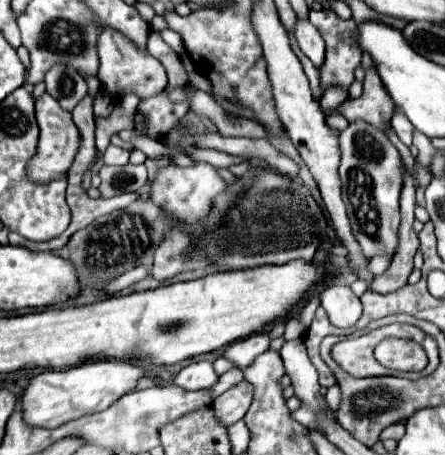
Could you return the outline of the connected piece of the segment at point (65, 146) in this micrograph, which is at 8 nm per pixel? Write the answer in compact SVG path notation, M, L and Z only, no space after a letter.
M44 93L40 99L36 99L36 119L40 125L40 141L38 141L36 155L26 165L26 173L28 173L30 181L44 185L54 179L66 177L66 173L78 153L78 147L80 147L80 133L72 121L72 113L64 111L54 101L54 97L50 97L48 93Z

